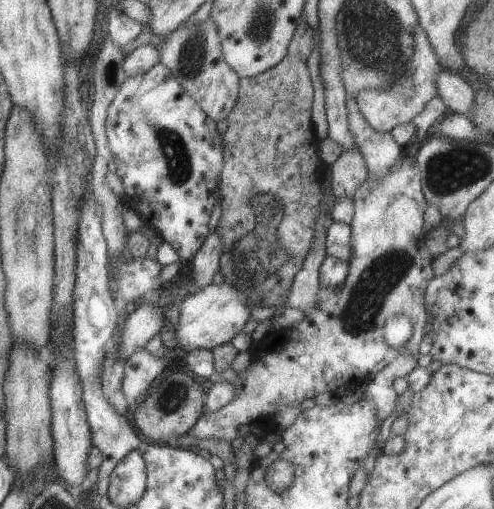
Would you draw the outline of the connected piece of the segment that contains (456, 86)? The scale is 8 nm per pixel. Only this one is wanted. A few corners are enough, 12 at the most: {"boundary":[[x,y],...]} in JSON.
{"boundary":[[443,69],[434,89],[452,113],[467,117],[475,91],[456,72]]}

